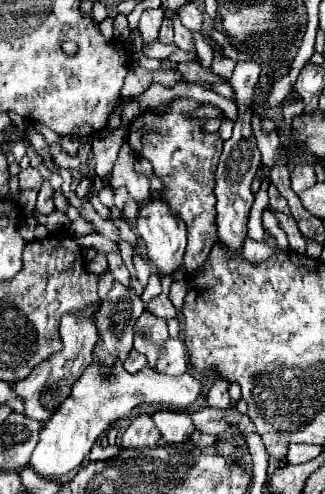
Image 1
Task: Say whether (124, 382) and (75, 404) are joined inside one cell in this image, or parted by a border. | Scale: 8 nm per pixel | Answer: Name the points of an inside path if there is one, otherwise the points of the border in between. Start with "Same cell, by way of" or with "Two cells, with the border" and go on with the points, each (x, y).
Same cell, by way of (101, 395)

